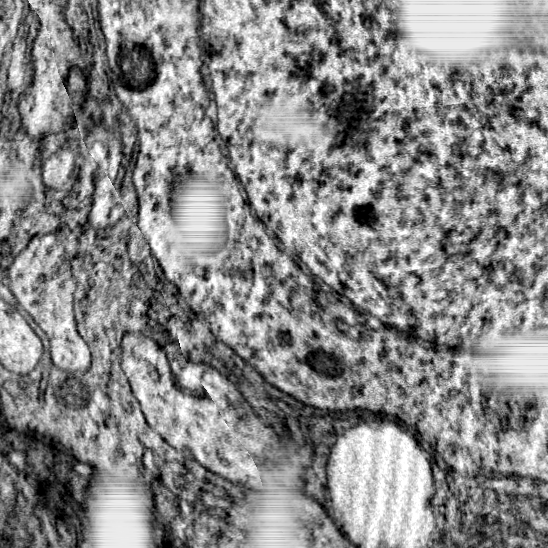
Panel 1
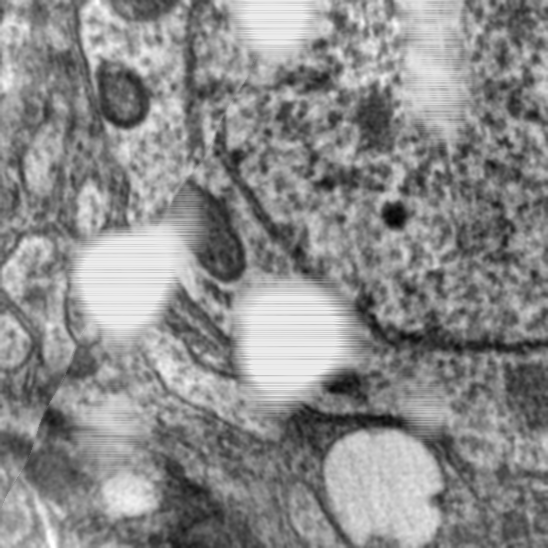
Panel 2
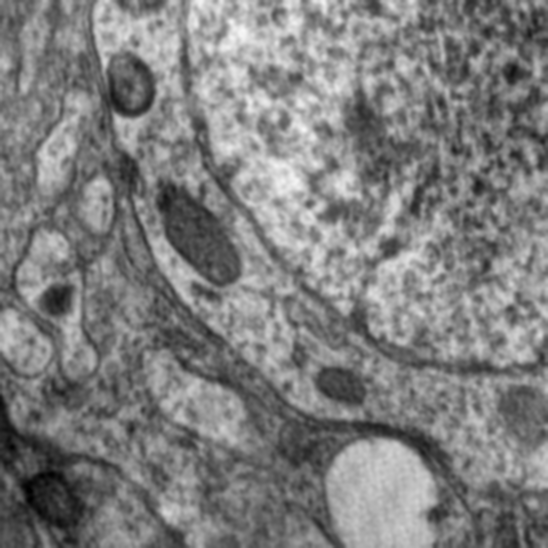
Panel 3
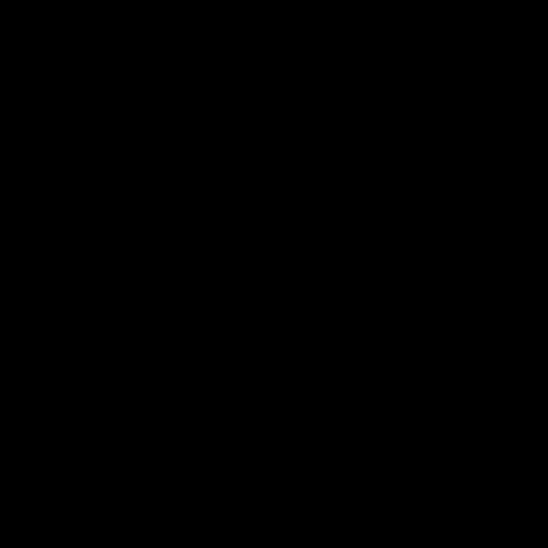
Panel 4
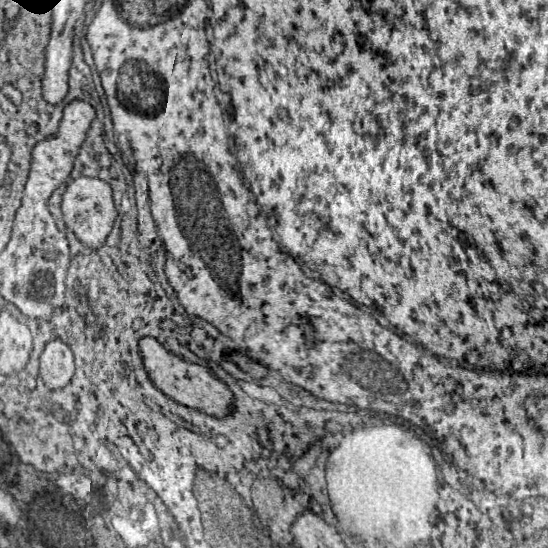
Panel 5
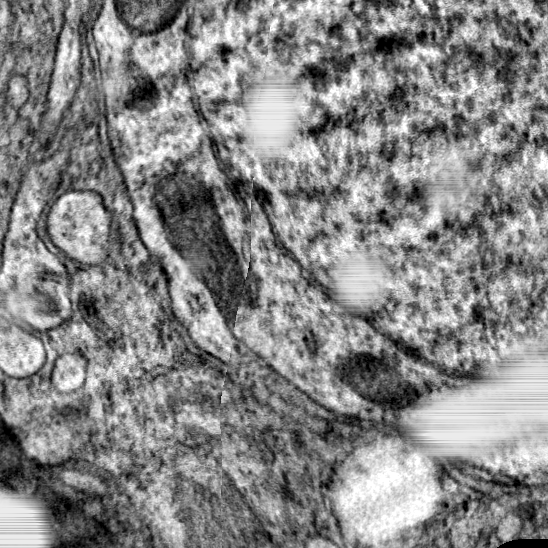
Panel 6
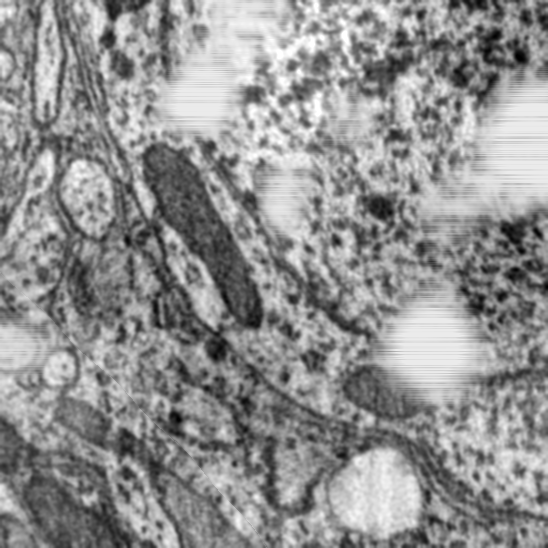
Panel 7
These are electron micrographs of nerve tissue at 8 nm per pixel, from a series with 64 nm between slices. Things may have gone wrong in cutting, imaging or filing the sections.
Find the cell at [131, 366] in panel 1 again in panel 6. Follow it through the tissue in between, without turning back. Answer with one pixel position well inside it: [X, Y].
[192, 415]

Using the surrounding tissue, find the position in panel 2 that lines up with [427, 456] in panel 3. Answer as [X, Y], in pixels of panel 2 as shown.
[431, 442]

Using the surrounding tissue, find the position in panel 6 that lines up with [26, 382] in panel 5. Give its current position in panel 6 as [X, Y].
[38, 384]

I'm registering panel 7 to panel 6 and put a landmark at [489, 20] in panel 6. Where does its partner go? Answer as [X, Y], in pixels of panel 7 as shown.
[473, 43]

